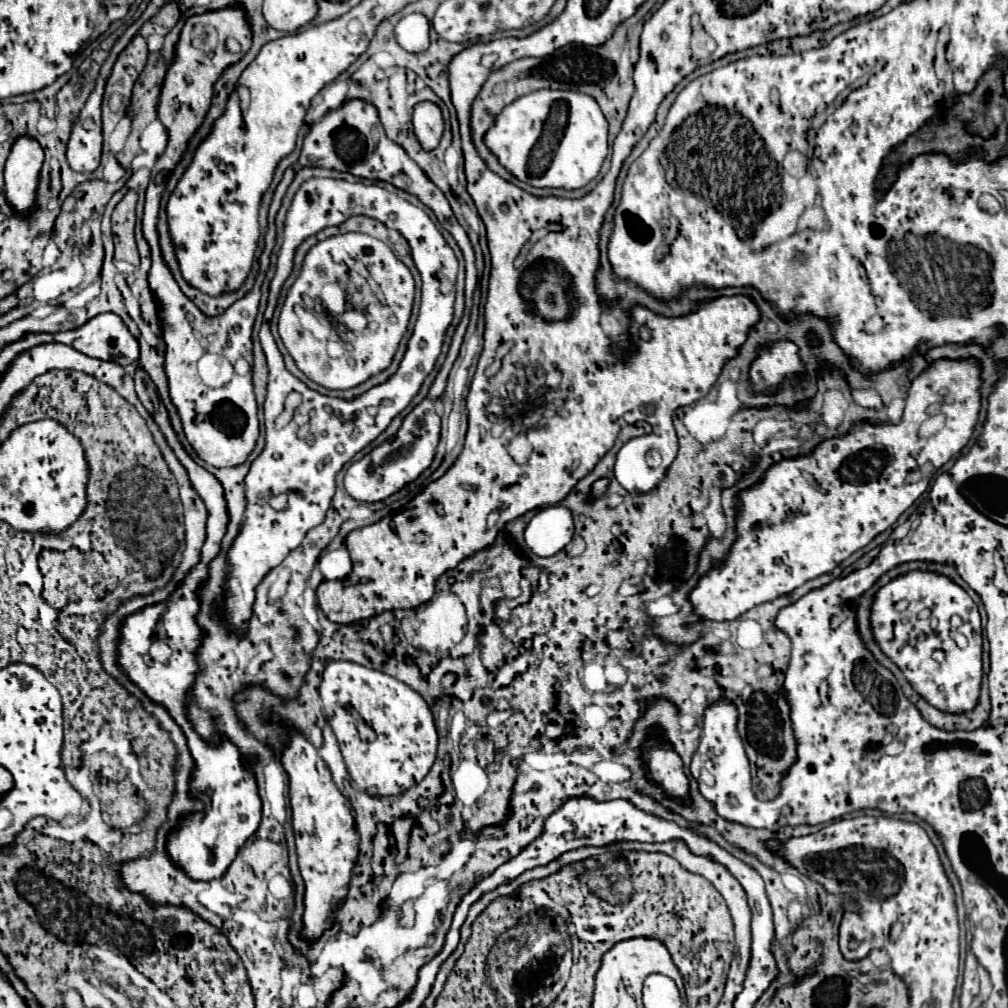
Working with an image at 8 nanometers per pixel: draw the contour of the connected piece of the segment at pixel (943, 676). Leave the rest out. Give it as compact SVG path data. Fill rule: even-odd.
M910 570L874 594L870 628L880 650L902 670L904 678L928 704L942 712L964 712L976 706L982 682L982 626L978 608L962 586L936 572ZM900 600L906 600L904 608ZM954 614L964 620L960 632L968 638L966 648L958 648L950 638L950 618ZM934 650L944 652L944 662L932 658Z

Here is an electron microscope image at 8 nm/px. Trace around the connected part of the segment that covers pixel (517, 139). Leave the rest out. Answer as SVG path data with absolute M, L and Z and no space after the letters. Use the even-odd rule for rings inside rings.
M536 90L514 100L496 116L494 126L486 132L486 146L498 156L500 164L522 182L538 188L574 190L598 176L608 156L608 122L598 102L588 94L574 90ZM534 146L542 146L544 156L550 154L550 158L544 158L546 164L530 162ZM544 166L548 166L548 170L540 172Z

